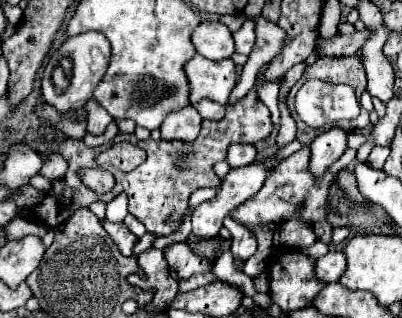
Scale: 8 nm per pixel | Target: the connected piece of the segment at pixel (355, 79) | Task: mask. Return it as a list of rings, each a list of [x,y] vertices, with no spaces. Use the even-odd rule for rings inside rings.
[[[347,56],[347,58],[319,58],[313,66],[309,66],[303,76],[299,78],[299,82],[291,88],[289,92],[289,110],[291,116],[295,116],[295,96],[299,88],[307,82],[307,80],[325,80],[325,82],[333,82],[333,84],[349,84],[353,86],[355,92],[363,92],[365,90],[365,70],[363,70],[363,62],[357,60],[355,56]]]

